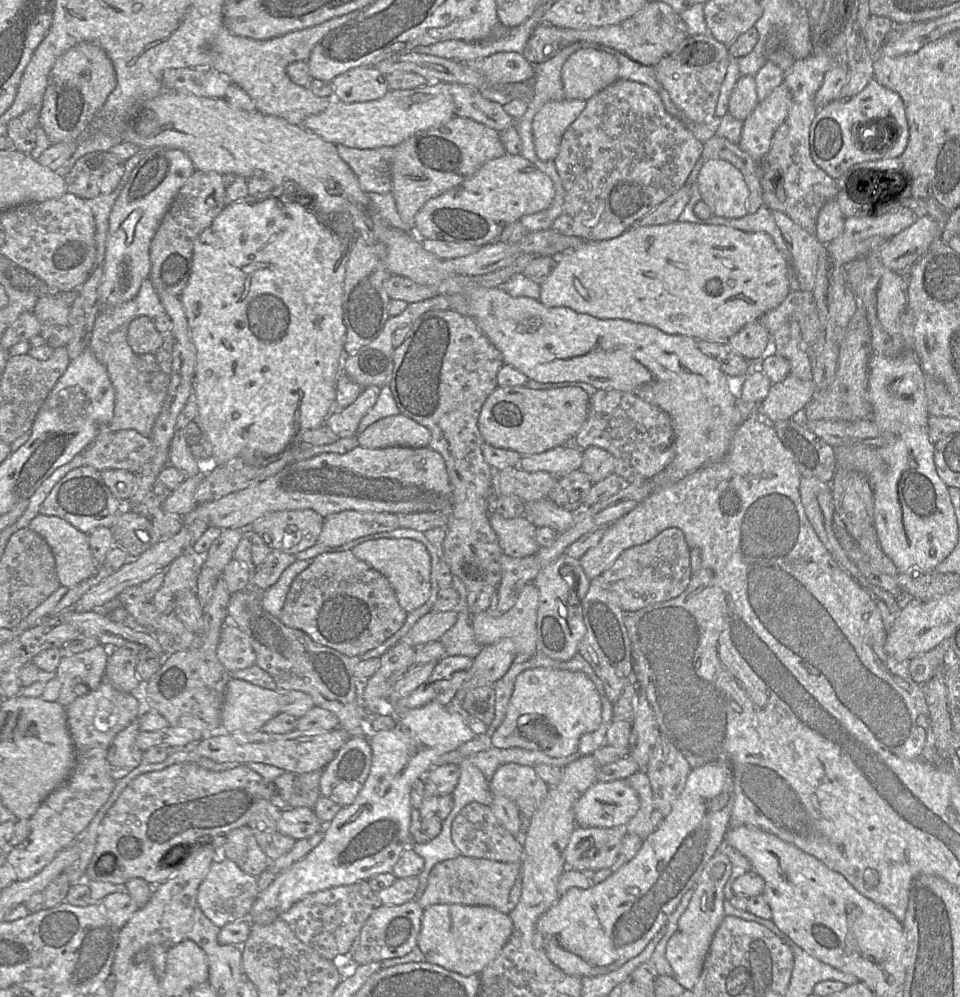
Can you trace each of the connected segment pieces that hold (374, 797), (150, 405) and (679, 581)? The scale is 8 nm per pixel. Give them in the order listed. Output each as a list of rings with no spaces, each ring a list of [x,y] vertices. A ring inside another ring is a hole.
[[[430,702],[407,710],[397,718],[395,727],[371,733],[372,764],[368,778],[355,801],[342,807],[333,820],[324,827],[324,838],[304,858],[277,874],[270,886],[260,892],[248,915],[250,924],[270,924],[288,911],[295,903],[316,892],[338,886],[365,881],[374,875],[391,872],[402,852],[409,847],[411,825],[410,791],[416,779],[425,777],[435,762],[445,753],[453,751],[477,736],[459,709]]]
[[[150,278],[142,281],[137,295],[119,306],[103,308],[96,316],[88,348],[97,360],[105,366],[115,391],[114,413],[108,428],[111,431],[133,429],[142,436],[150,437],[167,391],[153,391],[149,387],[152,374],[141,373],[136,367],[138,355],[127,342],[129,323],[136,317],[147,316],[151,320],[165,315],[165,309]]]
[[[668,528],[651,541],[625,550],[601,578],[615,603],[624,612],[635,612],[678,597],[688,587],[691,576],[690,548],[684,533]]]

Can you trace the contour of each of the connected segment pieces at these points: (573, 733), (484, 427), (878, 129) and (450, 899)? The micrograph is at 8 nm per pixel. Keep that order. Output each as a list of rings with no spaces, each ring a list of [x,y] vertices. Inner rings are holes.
[[[546,667],[530,668],[516,679],[505,718],[492,735],[492,745],[503,749],[519,747],[555,758],[566,757],[575,753],[581,737],[597,730],[601,722],[601,698],[595,684],[585,673]]]
[[[498,386],[484,402],[478,428],[485,443],[510,449],[522,456],[542,453],[574,441],[586,421],[588,394],[579,387],[530,389],[526,386]]]
[[[871,79],[860,93],[849,100],[835,99],[819,108],[809,130],[809,148],[812,160],[820,169],[836,180],[853,165],[883,158],[900,157],[905,151],[908,141],[909,126],[902,98],[898,93],[881,85],[875,79]],[[890,125],[894,146],[883,149],[882,151],[872,151],[873,145],[874,147],[877,145],[884,145],[883,131],[885,130],[885,126],[890,127]]]
[[[460,855],[437,863],[431,870],[427,887],[415,901],[423,908],[437,904],[489,906],[510,914],[509,894],[521,871],[522,862],[505,863]]]

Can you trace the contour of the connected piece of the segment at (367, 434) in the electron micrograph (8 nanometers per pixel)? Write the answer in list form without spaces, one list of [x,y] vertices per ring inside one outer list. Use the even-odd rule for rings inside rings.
[[[402,414],[382,418],[357,434],[359,445],[379,449],[387,447],[427,447],[431,439],[429,429]]]

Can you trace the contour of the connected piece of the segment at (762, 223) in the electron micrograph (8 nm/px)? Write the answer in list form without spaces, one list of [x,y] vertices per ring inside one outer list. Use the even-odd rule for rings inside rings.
[[[762,204],[755,213],[745,214],[739,218],[726,218],[728,226],[747,232],[764,232],[770,235],[779,250],[788,262],[788,280],[791,290],[800,290],[799,283],[792,268],[792,256],[782,237],[771,210]]]

